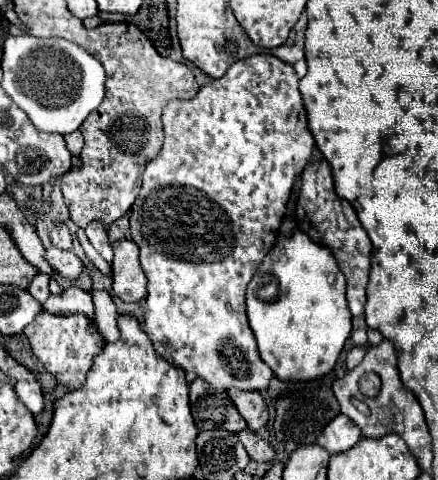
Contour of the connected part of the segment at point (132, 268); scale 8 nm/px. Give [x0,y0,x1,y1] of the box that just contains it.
[112,240,146,302]

